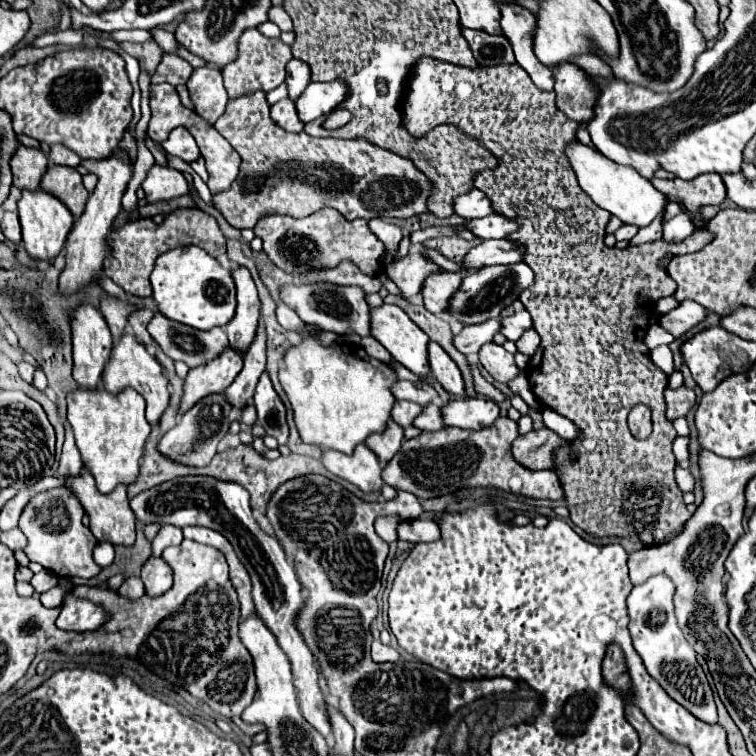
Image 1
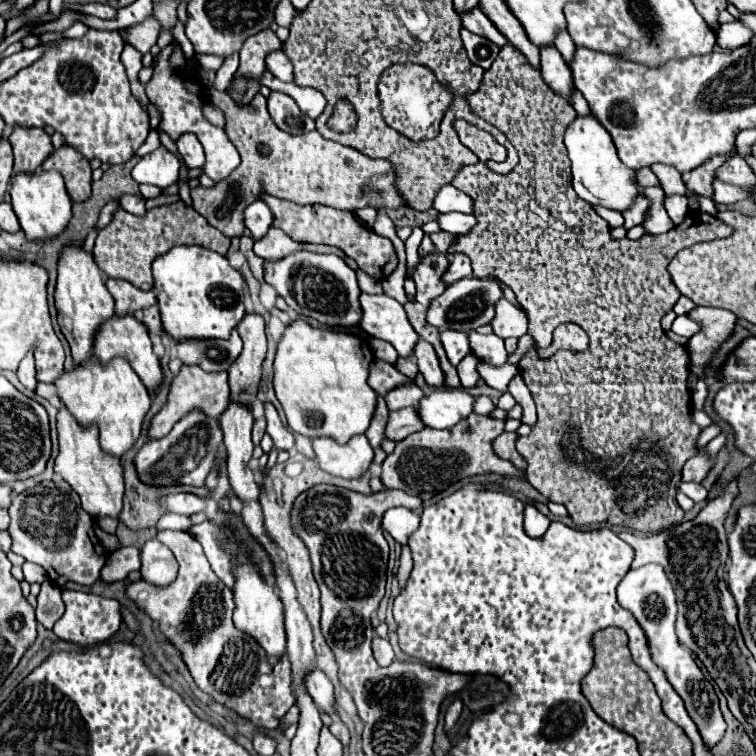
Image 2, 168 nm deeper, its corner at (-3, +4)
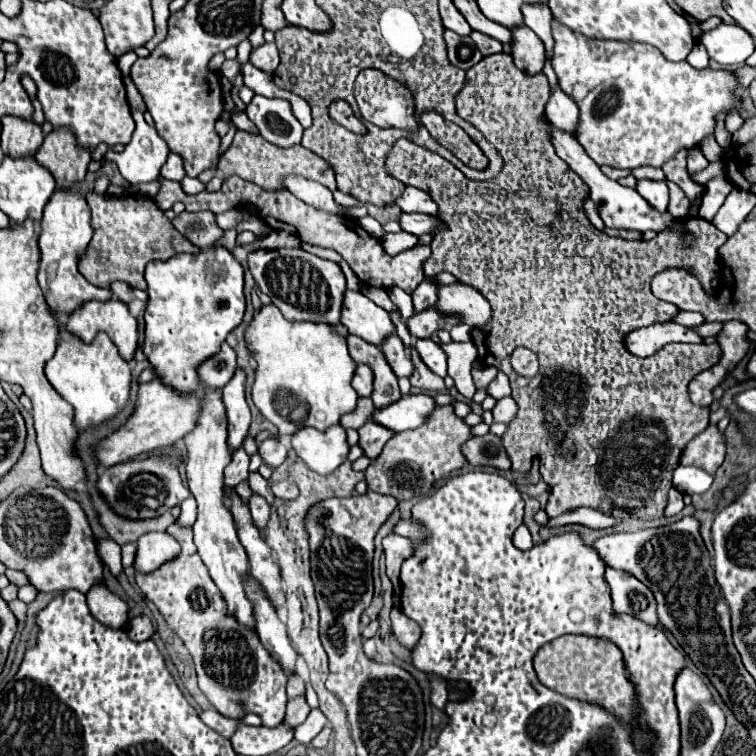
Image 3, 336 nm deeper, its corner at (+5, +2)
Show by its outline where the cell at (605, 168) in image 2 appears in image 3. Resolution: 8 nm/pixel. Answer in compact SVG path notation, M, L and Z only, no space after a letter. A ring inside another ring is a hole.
M554 87L546 105L546 117L558 129L574 133L578 125L578 107L574 105L574 101L568 99L568 95L562 93L560 87Z

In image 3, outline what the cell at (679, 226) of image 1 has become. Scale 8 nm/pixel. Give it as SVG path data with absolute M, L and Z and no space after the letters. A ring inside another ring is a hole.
M642 179L636 185L636 191L658 211L666 211L668 207L668 187L666 181L650 181Z

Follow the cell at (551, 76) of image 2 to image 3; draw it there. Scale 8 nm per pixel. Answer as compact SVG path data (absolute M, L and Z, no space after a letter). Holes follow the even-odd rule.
M518 25L516 29L510 29L512 41L510 41L510 53L514 59L514 65L526 73L540 73L544 65L544 45L532 33L528 27Z

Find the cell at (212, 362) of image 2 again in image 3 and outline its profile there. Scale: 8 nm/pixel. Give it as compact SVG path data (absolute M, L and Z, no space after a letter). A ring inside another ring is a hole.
M228 343L222 345L218 355L210 357L198 367L200 381L212 389L222 389L232 379L234 371L236 371L236 353Z

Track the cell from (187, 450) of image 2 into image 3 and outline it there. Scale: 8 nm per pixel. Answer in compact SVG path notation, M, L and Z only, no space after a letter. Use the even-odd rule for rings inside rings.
M150 457L144 461L126 461L114 467L108 467L98 477L96 489L110 505L114 513L124 519L154 519L160 517L164 511L180 505L190 491L184 487L178 465L182 461L178 457Z

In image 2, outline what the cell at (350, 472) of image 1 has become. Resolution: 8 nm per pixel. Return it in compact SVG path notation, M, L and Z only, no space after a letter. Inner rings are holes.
M354 435L346 445L330 437L318 437L314 439L314 451L320 469L344 479L358 479L374 461L374 449L366 435Z

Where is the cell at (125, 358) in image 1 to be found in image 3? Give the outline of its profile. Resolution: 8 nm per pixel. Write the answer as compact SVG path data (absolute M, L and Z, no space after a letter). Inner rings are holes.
M118 299L108 301L90 301L72 313L66 321L66 327L72 335L90 343L96 333L104 331L116 345L120 355L126 361L132 361L138 347L136 319L130 315L126 303Z

